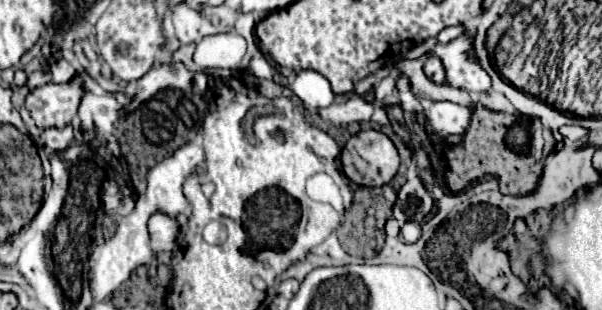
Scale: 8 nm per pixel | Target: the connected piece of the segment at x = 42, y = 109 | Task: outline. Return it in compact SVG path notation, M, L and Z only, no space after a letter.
M79 78L67 84L47 82L43 86L33 88L27 94L25 106L41 130L51 126L63 128L77 114L81 96L83 96L83 86Z

